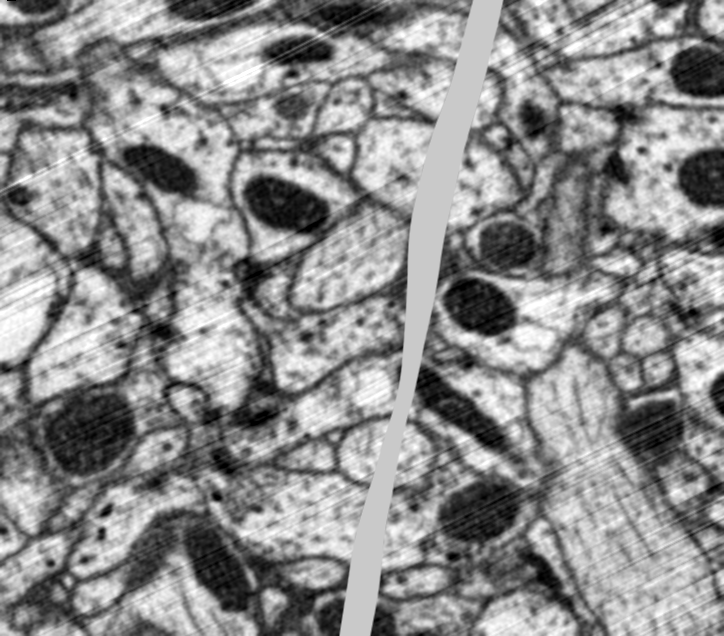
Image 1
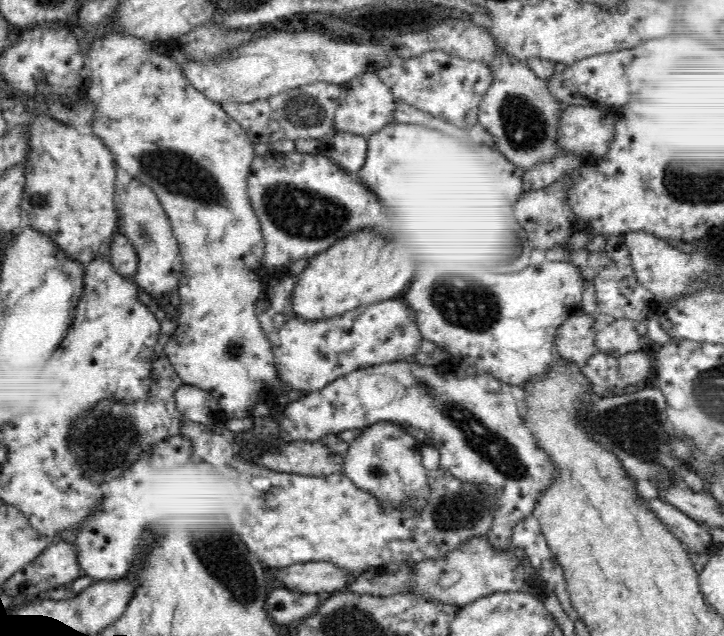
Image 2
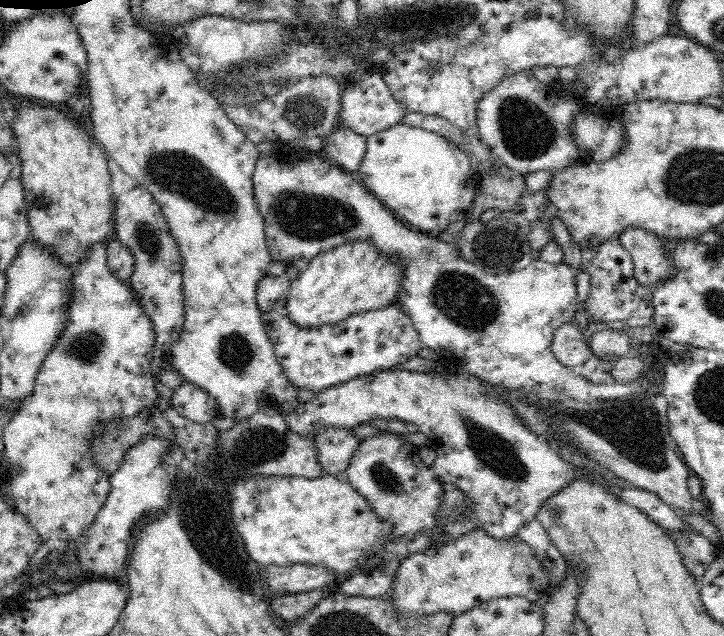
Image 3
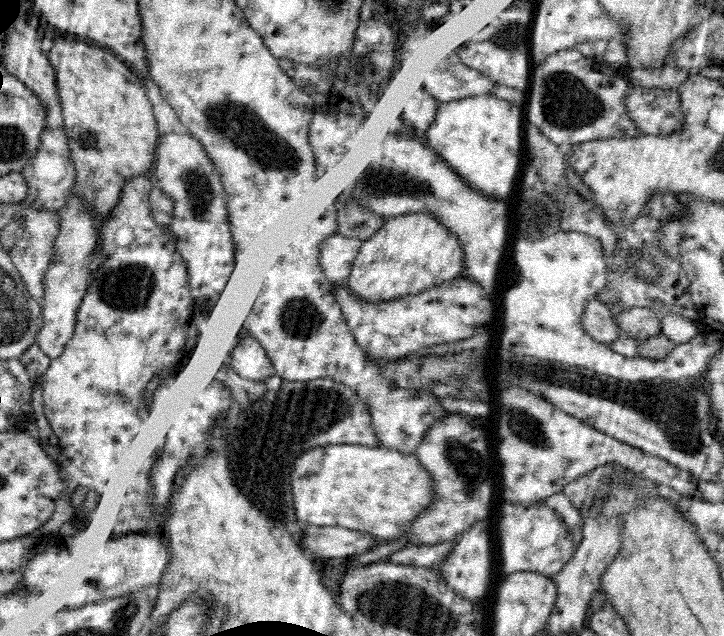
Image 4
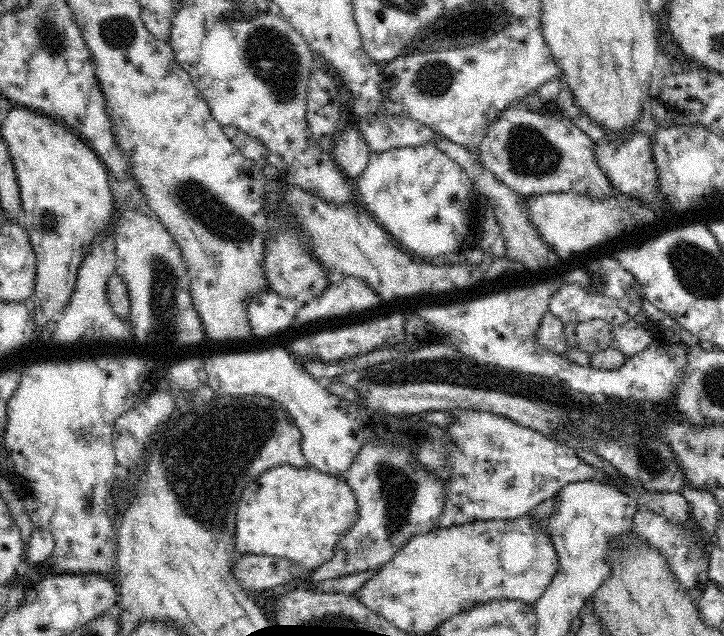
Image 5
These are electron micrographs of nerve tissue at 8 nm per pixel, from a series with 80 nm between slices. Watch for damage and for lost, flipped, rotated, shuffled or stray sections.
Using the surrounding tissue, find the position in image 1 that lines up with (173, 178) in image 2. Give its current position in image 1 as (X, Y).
(159, 175)

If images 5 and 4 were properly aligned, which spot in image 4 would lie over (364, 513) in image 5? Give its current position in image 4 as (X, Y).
(433, 495)

